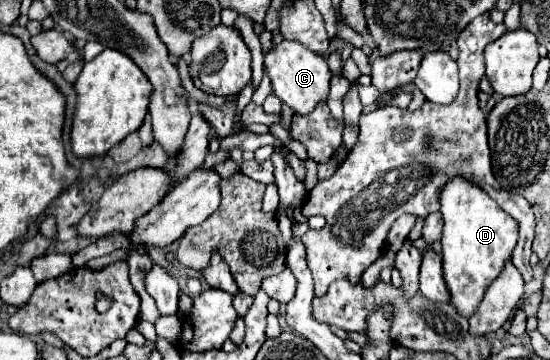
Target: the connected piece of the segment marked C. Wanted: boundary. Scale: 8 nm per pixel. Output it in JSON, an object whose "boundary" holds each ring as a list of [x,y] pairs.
{"boundary":[[[283,40],[279,46],[275,46],[265,54],[265,72],[271,80],[273,94],[277,94],[277,98],[283,100],[297,114],[309,114],[319,102],[327,100],[331,70],[325,58],[307,50],[295,40],[293,42]]]}

